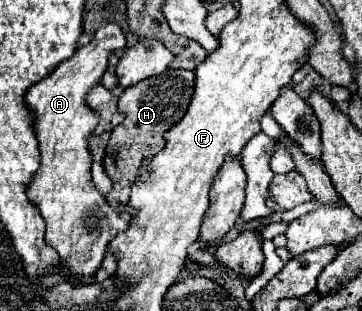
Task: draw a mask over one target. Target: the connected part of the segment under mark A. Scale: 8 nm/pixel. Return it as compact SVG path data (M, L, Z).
M104 23L92 39L78 47L72 57L58 63L56 69L32 85L26 93L28 107L36 115L36 139L42 161L30 187L28 199L38 205L46 221L46 243L54 245L60 255L60 265L68 267L76 277L94 275L104 259L106 247L114 235L128 229L130 221L116 213L106 197L94 187L90 167L94 157L88 139L98 125L100 113L86 105L86 97L96 87L108 69L110 53L124 49L126 37L118 23Z

